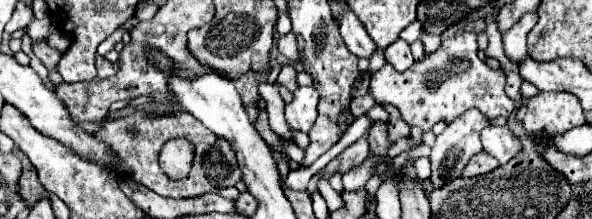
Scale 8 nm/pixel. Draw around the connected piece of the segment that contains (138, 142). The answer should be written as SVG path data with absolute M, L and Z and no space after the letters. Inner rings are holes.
M134 111L132 115L104 121L104 125L94 133L94 137L102 141L108 151L112 151L112 157L116 159L124 175L132 177L136 183L142 183L144 187L164 197L180 199L180 197L196 197L208 191L214 193L222 187L234 187L242 179L242 169L238 167L236 151L232 143L224 141L222 137L214 137L206 127L202 127L200 121L196 121L196 117L184 111L176 111L168 115L150 115L146 111ZM130 129L134 129L136 135L130 135L128 133ZM174 137L184 137L196 147L192 171L188 173L188 177L180 181L168 179L158 165L158 155L162 145Z

